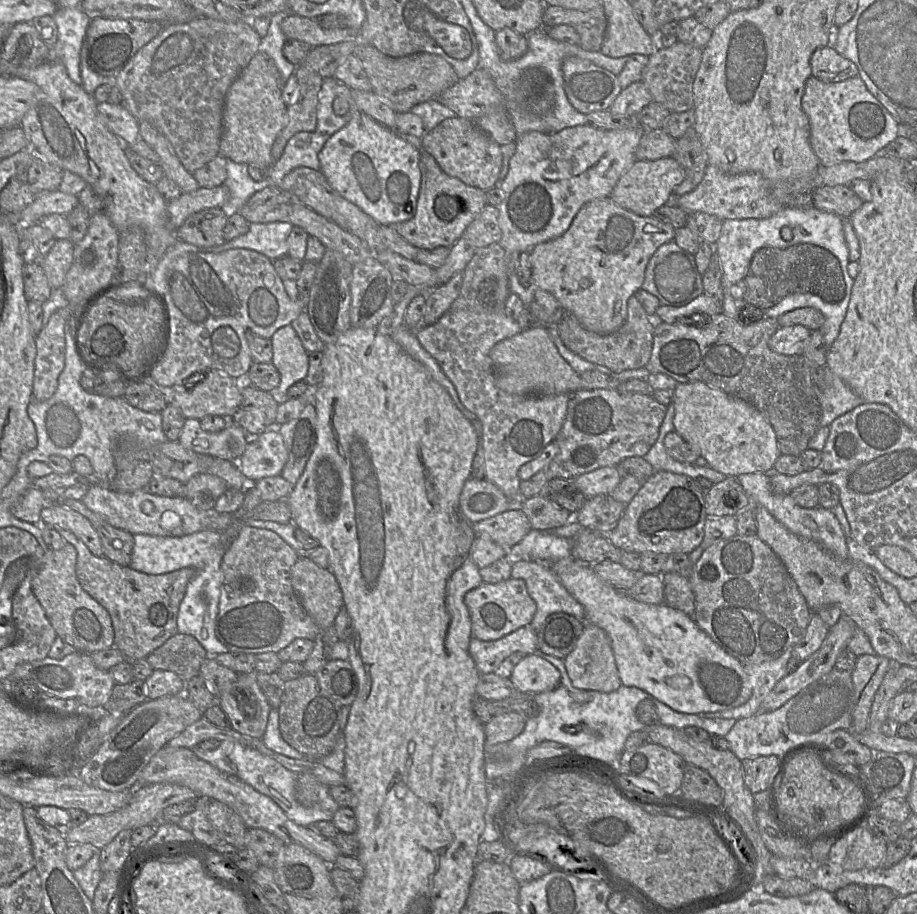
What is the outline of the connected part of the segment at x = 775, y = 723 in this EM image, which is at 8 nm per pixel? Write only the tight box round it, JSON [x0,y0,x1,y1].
[699,647,853,760]

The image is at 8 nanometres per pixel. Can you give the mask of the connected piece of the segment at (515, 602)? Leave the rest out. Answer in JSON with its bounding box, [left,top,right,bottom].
[464,577,537,641]

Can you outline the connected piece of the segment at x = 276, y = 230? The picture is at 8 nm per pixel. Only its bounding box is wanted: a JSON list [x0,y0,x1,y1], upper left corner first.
[199,222,293,262]

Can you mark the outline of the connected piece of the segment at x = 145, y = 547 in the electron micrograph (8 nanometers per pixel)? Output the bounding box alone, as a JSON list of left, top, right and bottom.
[129,530,228,658]

